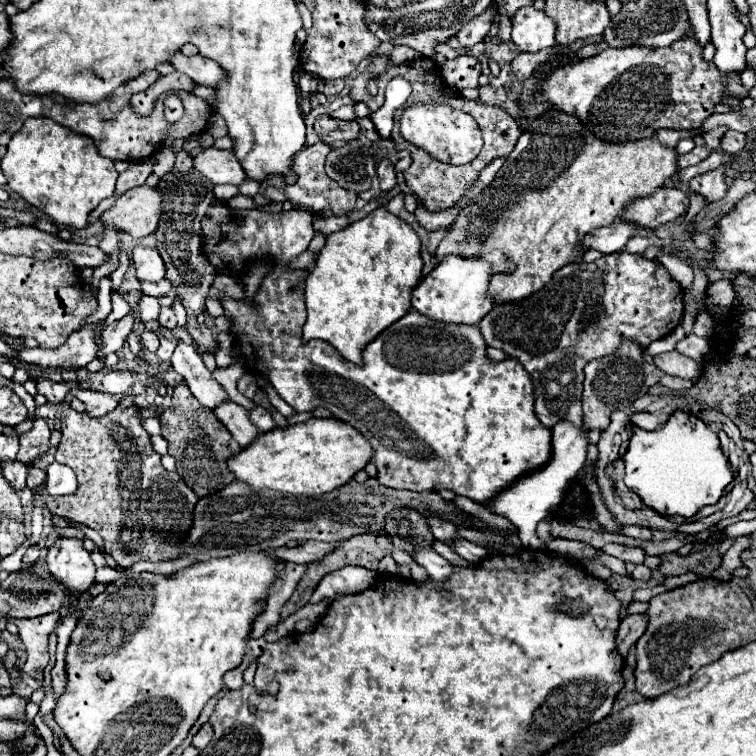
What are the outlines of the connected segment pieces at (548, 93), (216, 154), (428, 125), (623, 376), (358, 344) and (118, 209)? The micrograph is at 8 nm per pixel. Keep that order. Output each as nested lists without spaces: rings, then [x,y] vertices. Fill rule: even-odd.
[[[686,36],[684,40],[676,40],[676,44],[668,48],[608,48],[600,54],[578,60],[564,68],[558,68],[548,80],[542,82],[544,96],[558,106],[558,110],[576,114],[586,128],[590,128],[596,136],[608,142],[628,142],[654,136],[660,128],[672,130],[694,130],[704,124],[704,120],[714,112],[718,104],[722,104],[724,96],[736,96],[744,100],[748,92],[740,82],[740,74],[720,74],[714,62],[706,62],[702,58],[702,46],[696,38]]]
[[[218,148],[202,150],[194,158],[194,168],[212,184],[238,186],[244,182],[244,170],[240,168],[236,156],[232,156],[232,150],[218,150]]]
[[[420,102],[408,106],[400,118],[400,134],[406,142],[422,148],[432,158],[454,166],[472,162],[482,150],[482,132],[476,120],[452,106],[428,106]]]
[[[624,340],[620,344],[618,350],[614,350],[608,356],[602,356],[598,360],[592,360],[586,364],[584,368],[584,394],[582,394],[582,412],[584,412],[584,426],[588,430],[592,428],[600,428],[604,430],[610,424],[610,414],[614,410],[622,410],[630,404],[630,400],[634,402],[636,398],[644,396],[650,386],[658,384],[658,380],[664,376],[664,372],[660,372],[654,364],[648,364],[646,358],[642,356],[642,348],[632,342],[632,340]]]
[[[384,206],[370,212],[366,218],[348,224],[344,230],[338,230],[326,238],[322,252],[318,254],[314,270],[306,278],[304,300],[308,318],[302,328],[302,340],[324,340],[338,350],[338,354],[352,362],[362,364],[364,348],[390,324],[400,320],[412,306],[412,290],[422,280],[422,258],[420,258],[420,240],[416,232],[402,222],[398,216],[390,214]]]
[[[138,186],[120,196],[110,210],[102,214],[102,222],[116,224],[118,230],[142,238],[154,234],[162,214],[162,196],[156,188]]]

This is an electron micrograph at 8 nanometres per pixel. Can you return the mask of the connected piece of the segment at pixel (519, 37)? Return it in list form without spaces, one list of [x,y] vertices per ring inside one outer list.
[[[524,6],[514,16],[512,42],[522,52],[538,52],[556,44],[556,22],[534,6]]]

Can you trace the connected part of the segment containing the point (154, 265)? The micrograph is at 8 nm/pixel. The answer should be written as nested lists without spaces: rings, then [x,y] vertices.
[[[136,246],[132,250],[132,262],[136,266],[138,280],[158,282],[158,280],[164,278],[164,262],[162,262],[162,258],[160,258],[156,248]]]

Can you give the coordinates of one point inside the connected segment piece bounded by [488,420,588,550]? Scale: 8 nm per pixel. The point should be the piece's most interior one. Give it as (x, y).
(536, 496)

